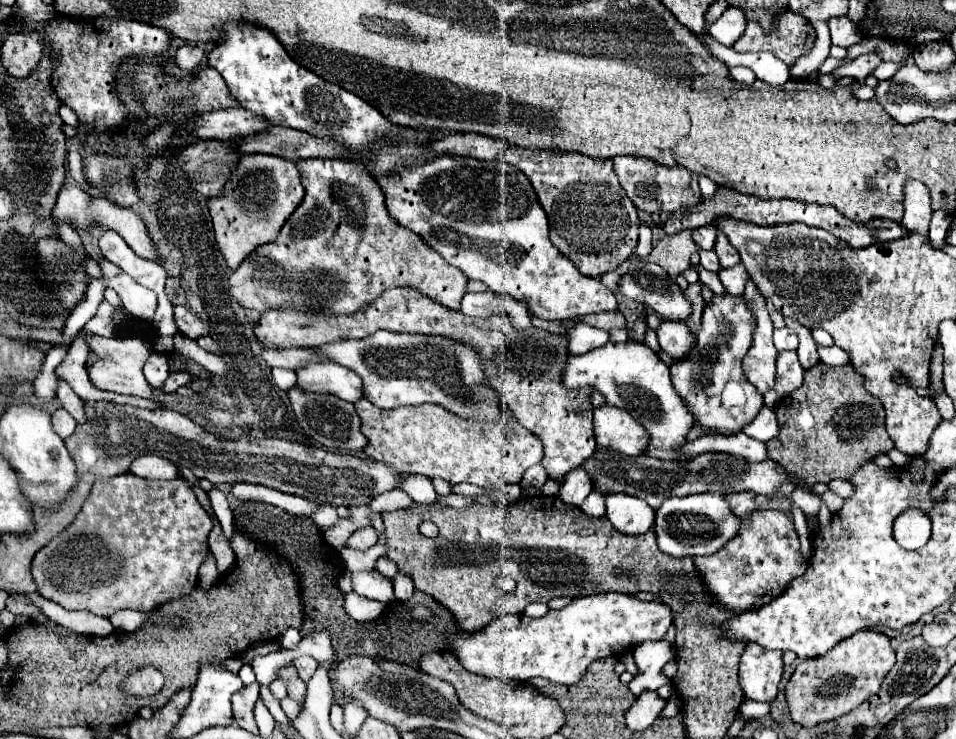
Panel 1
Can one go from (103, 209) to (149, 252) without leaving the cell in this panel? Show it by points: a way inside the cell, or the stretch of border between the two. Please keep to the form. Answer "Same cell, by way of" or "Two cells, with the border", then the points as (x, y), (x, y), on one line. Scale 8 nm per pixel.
Same cell, by way of (127, 231)

